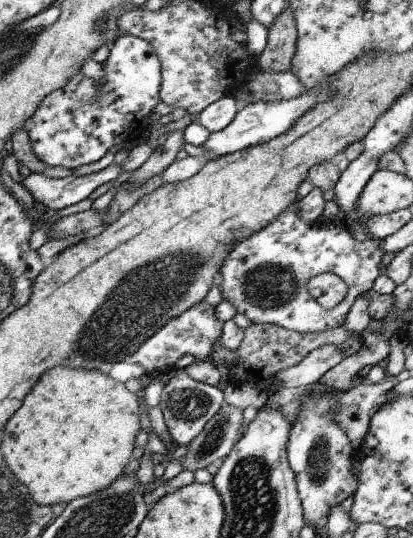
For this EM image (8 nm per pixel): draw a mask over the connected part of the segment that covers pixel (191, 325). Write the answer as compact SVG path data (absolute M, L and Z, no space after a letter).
M203 302L192 305L182 314L173 317L162 328L159 328L148 340L145 340L129 357L128 361L141 364L147 372L154 368L164 373L164 368L170 366L170 360L178 360L185 354L194 356L197 360L211 354L213 346L217 344L223 322L214 318L213 307Z

